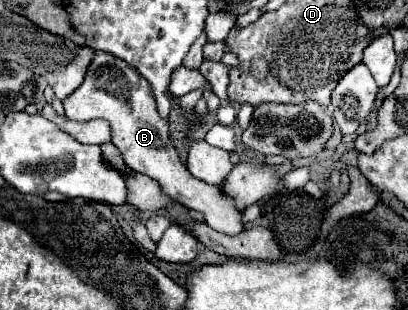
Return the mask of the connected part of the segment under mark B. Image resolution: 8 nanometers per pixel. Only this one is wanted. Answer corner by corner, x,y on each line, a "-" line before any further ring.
96,51
84,77
84,83
62,101
66,117
76,121
106,119
112,129
112,143
122,153
122,159
132,171
148,175
160,185
166,195
186,205
188,209
202,213
204,221
210,223
212,229
222,231
226,235
240,233
244,229
240,221
242,211
238,211
218,187
206,185
186,171
186,165
180,161
178,151
172,145
170,123
158,115
152,93
138,93
138,79
138,73
132,71
122,59
110,53

